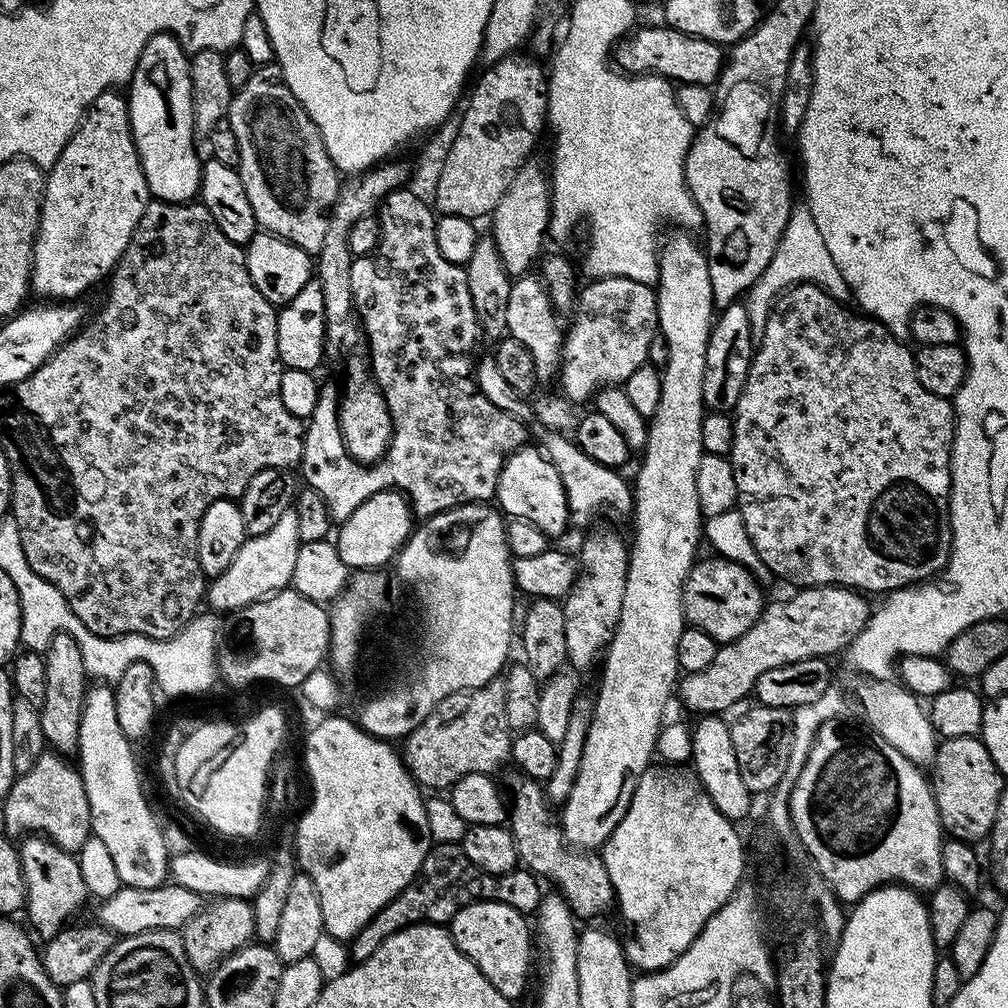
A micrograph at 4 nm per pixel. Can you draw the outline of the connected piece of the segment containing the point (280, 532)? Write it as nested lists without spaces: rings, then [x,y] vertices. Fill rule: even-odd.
[[[289,510],[282,514],[282,518],[278,518],[278,523],[266,534],[245,539],[238,554],[234,554],[234,562],[230,562],[228,569],[215,576],[207,585],[207,603],[212,603],[213,609],[221,608],[224,612],[235,613],[241,608],[249,608],[265,596],[271,596],[273,592],[281,592],[283,588],[291,585],[294,561],[298,558],[300,546],[298,514],[294,510]]]

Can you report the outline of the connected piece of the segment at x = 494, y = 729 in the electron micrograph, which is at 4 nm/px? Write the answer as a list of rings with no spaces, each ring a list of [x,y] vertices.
[[[503,679],[492,680],[471,692],[450,694],[403,741],[402,755],[408,771],[424,790],[448,790],[466,774],[496,774],[512,754],[513,731],[506,722]]]

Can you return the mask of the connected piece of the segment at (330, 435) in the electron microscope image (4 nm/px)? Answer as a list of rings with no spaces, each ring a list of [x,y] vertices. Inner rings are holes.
[[[408,186],[395,188],[393,192],[386,194],[386,198],[381,202],[378,209],[380,218],[380,241],[378,246],[369,256],[355,257],[350,270],[352,302],[356,305],[356,315],[362,325],[366,344],[368,340],[369,346],[372,347],[370,376],[380,387],[380,393],[384,395],[384,400],[388,404],[390,418],[392,419],[392,441],[388,443],[388,449],[384,451],[384,457],[374,464],[361,464],[359,460],[354,459],[348,453],[348,449],[345,448],[344,435],[340,433],[337,393],[335,396],[334,393],[328,392],[328,390],[321,391],[318,406],[314,406],[314,414],[308,417],[304,425],[304,445],[302,446],[302,458],[298,465],[298,472],[302,480],[302,475],[304,475],[303,483],[307,487],[318,490],[318,494],[322,494],[322,498],[326,498],[326,506],[330,510],[333,521],[336,522],[350,518],[350,514],[354,514],[354,510],[358,510],[358,506],[362,506],[362,502],[366,502],[366,498],[374,498],[374,494],[393,490],[404,493],[413,513],[420,518],[436,516],[440,512],[457,508],[463,504],[478,504],[491,501],[495,497],[504,463],[508,461],[513,452],[517,452],[519,448],[525,447],[529,443],[528,432],[524,429],[527,428],[525,423],[511,416],[509,412],[498,410],[498,406],[494,406],[494,402],[490,402],[490,398],[486,398],[486,394],[482,394],[480,387],[474,383],[474,364],[471,359],[468,361],[468,356],[464,353],[472,344],[472,328],[474,332],[472,299],[468,296],[464,268],[461,265],[446,262],[446,258],[442,258],[442,254],[438,250],[438,242],[434,238],[434,230],[438,219],[437,213],[429,201],[427,204],[418,193],[411,192],[410,189],[411,187]]]

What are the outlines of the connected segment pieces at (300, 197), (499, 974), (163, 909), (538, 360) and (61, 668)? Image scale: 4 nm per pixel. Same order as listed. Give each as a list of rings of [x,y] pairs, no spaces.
[[[264,66],[253,71],[252,80],[246,82],[246,86],[235,89],[226,122],[234,130],[234,138],[238,138],[238,171],[242,186],[246,186],[246,198],[250,198],[257,225],[263,231],[274,234],[309,254],[320,252],[322,242],[326,239],[328,213],[336,205],[342,176],[336,171],[334,162],[322,142],[318,126],[314,126],[302,102],[298,102],[292,91],[278,79],[275,67]]]
[[[479,900],[458,910],[450,925],[458,950],[462,950],[462,954],[466,954],[466,958],[470,958],[486,978],[490,978],[490,986],[494,986],[498,994],[513,1002],[519,1001],[519,996],[528,988],[532,948],[534,952],[534,936],[530,924],[524,920],[527,920],[525,913],[514,910],[514,906],[497,900]]]
[[[165,882],[156,888],[126,888],[121,886],[114,895],[99,901],[99,923],[117,937],[133,936],[150,930],[183,929],[202,910],[202,897],[194,890]]]
[[[529,274],[517,276],[512,281],[510,298],[508,300],[506,326],[508,335],[513,336],[526,350],[530,350],[530,358],[534,358],[534,370],[537,381],[544,382],[557,375],[560,371],[560,361],[564,354],[564,337],[561,317],[552,305],[548,290],[539,275]]]
[[[59,632],[42,655],[46,662],[46,698],[38,707],[44,743],[61,754],[72,754],[80,746],[84,698],[90,687],[90,677],[82,662],[82,650],[78,650],[78,642],[74,642],[70,634]]]

